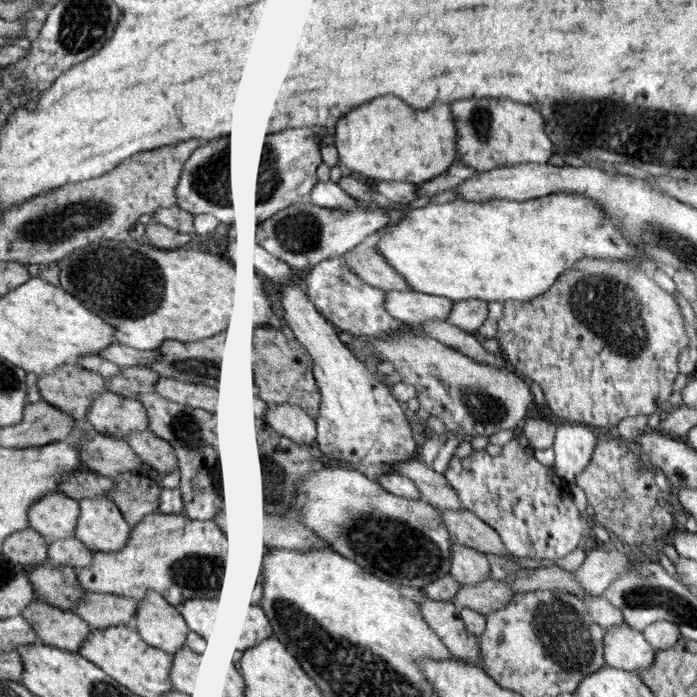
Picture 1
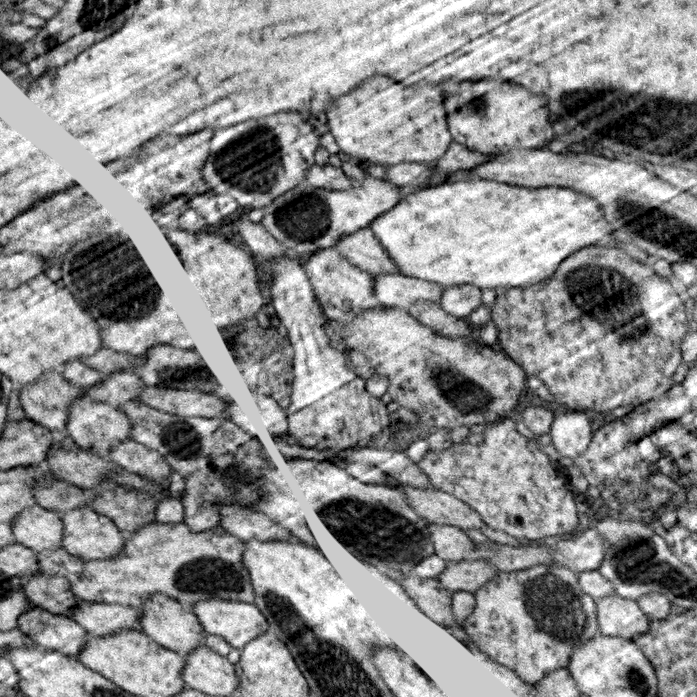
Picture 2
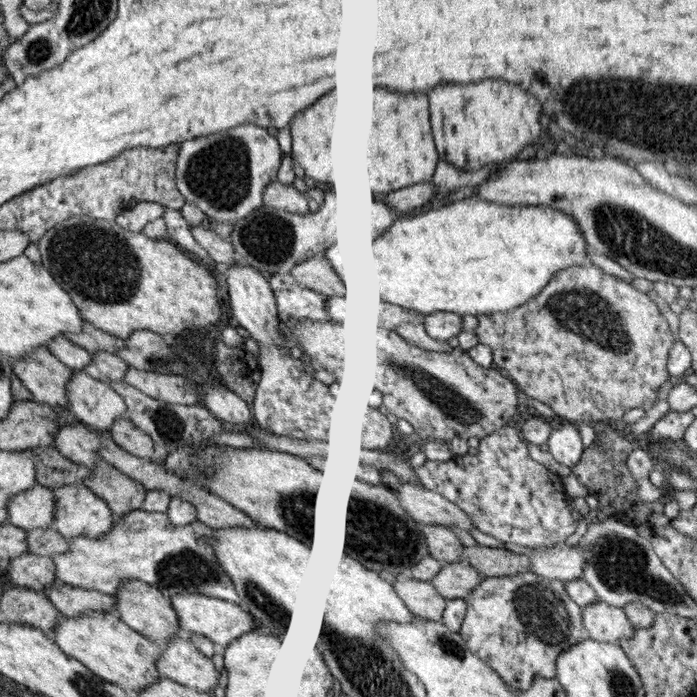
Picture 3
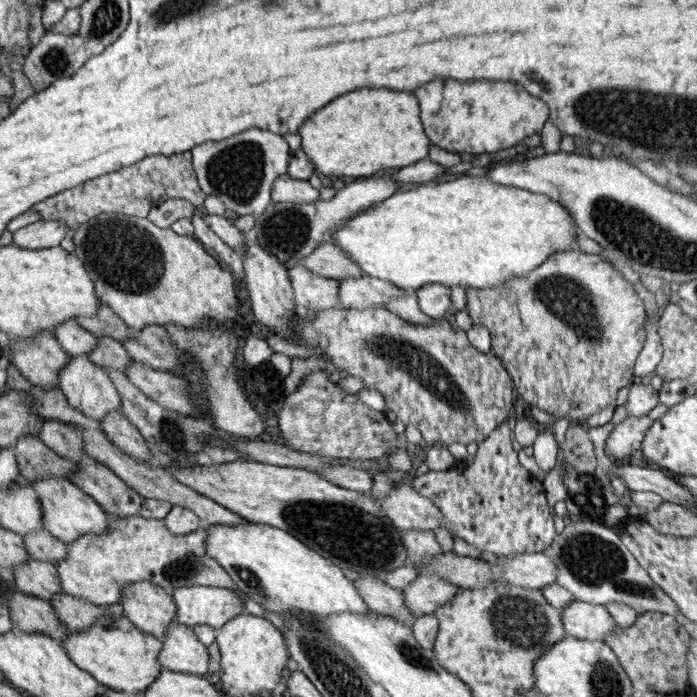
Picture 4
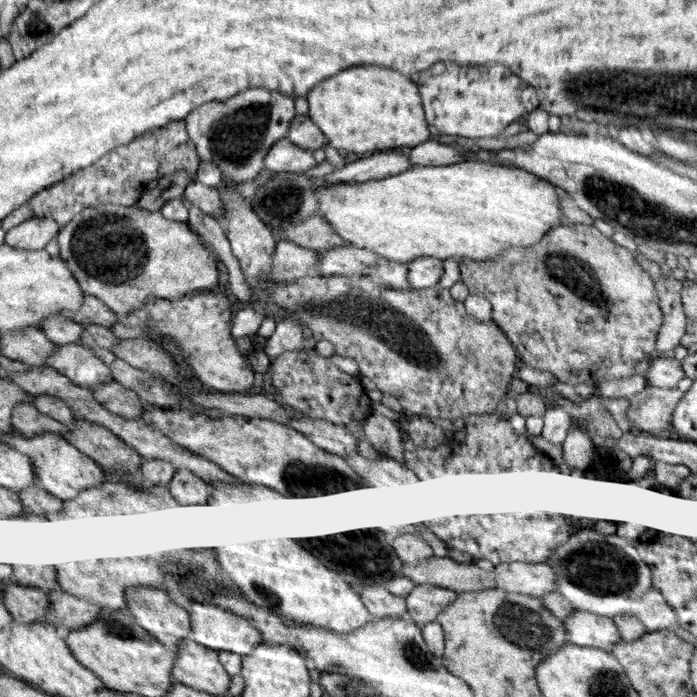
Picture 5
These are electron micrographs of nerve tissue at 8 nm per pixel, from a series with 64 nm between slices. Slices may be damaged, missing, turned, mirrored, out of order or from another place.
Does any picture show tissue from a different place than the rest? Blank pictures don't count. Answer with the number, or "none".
none

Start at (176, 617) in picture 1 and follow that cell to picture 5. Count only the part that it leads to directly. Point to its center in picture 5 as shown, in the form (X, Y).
(152, 609)

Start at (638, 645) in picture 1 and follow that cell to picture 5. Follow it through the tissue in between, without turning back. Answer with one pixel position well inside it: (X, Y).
(583, 629)

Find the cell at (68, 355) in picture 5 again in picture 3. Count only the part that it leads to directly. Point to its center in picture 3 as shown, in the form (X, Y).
(97, 406)

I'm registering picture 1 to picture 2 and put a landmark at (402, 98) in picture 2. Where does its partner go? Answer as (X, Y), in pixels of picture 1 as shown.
(405, 114)

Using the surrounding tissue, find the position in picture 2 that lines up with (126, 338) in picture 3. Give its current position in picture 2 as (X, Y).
(134, 352)

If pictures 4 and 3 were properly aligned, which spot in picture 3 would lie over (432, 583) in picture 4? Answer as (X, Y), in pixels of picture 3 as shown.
(449, 570)

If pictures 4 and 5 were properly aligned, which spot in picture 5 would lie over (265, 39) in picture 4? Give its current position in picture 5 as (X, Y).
(282, 0)

